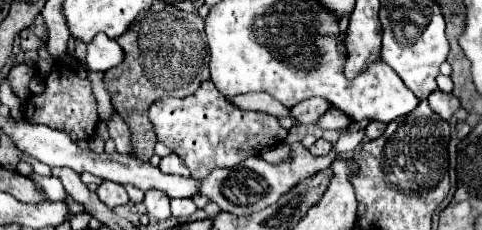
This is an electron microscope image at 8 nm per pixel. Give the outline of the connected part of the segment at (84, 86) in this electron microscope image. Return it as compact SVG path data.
M61 71L61 75L50 73L45 79L45 91L41 95L33 95L25 103L25 119L29 123L49 125L65 133L75 131L77 139L91 139L99 123L99 113L97 113L97 101L91 91L89 79L79 79L73 71Z

